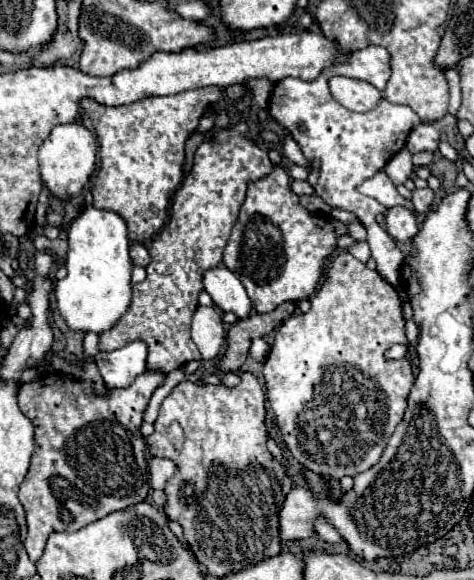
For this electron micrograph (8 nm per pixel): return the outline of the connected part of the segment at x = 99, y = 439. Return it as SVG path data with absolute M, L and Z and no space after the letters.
M44 373L36 381L26 383L18 389L18 405L26 413L36 429L36 449L30 461L26 479L20 485L18 499L26 511L28 535L24 547L30 555L30 561L36 563L44 551L46 539L54 531L78 531L88 523L94 523L112 511L126 509L146 499L148 495L148 465L144 459L146 441L140 433L142 413L154 393L160 387L164 375L160 373L142 373L126 389L112 389L108 397L94 393L92 383L70 381L62 373Z

